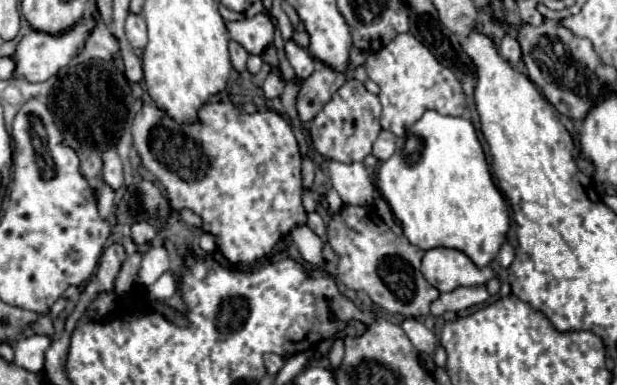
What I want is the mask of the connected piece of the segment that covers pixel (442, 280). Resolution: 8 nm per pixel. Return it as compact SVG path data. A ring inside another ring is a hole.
M432 248L422 258L424 278L440 292L452 292L460 286L486 286L494 278L490 266L478 268L464 252L452 248Z

